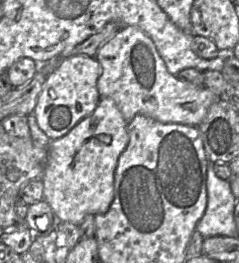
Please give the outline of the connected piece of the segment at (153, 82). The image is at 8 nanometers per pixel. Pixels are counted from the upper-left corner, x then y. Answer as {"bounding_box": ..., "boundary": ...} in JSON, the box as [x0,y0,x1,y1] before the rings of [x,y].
{"bounding_box":[96,26,220,126],"boundary":[[[123,26],[99,49],[96,59],[102,66],[102,73],[97,84],[100,97],[113,99],[127,123],[136,115],[143,114],[162,123],[198,126],[206,116],[209,107],[220,99],[207,87],[184,83],[170,74],[153,40],[136,26]]]}

